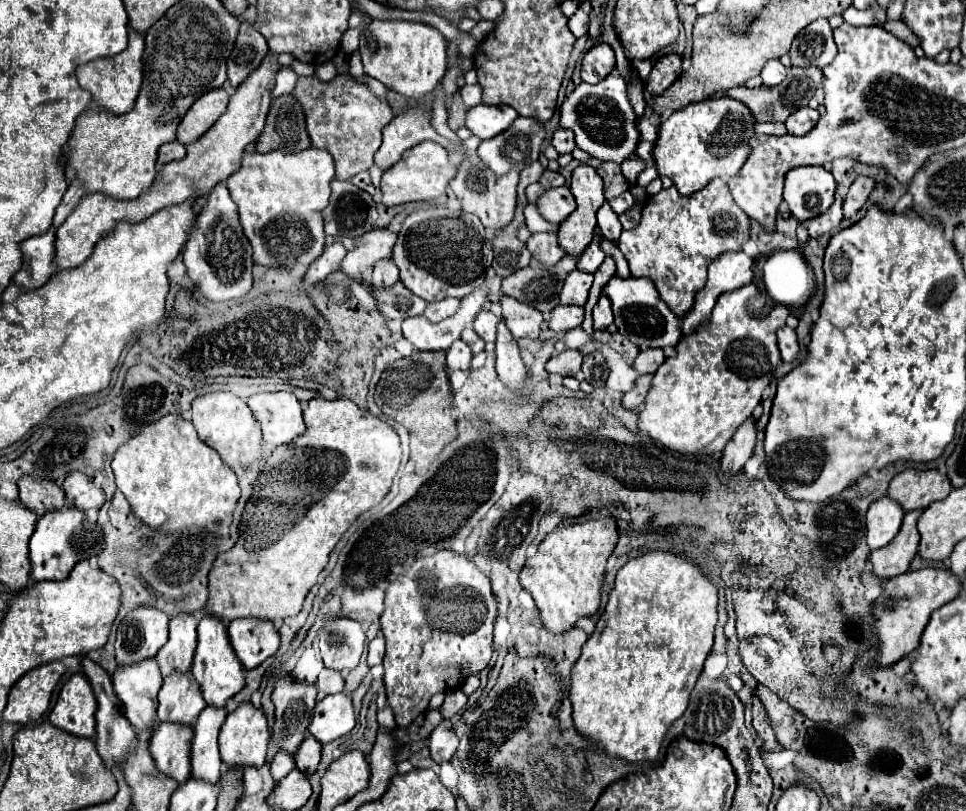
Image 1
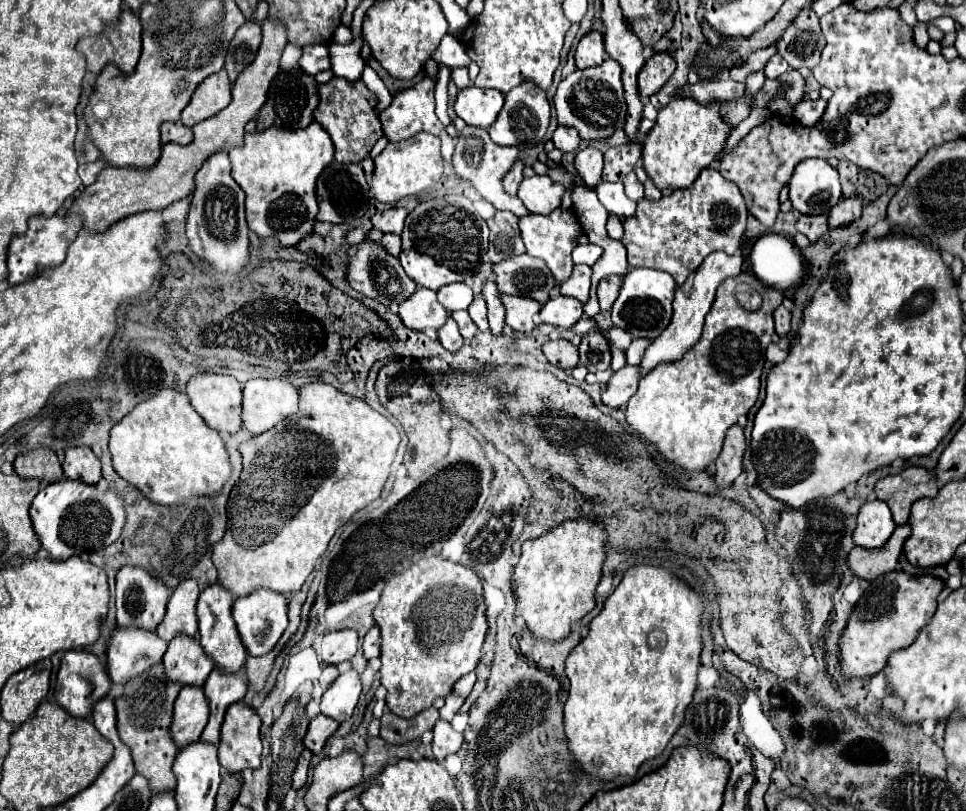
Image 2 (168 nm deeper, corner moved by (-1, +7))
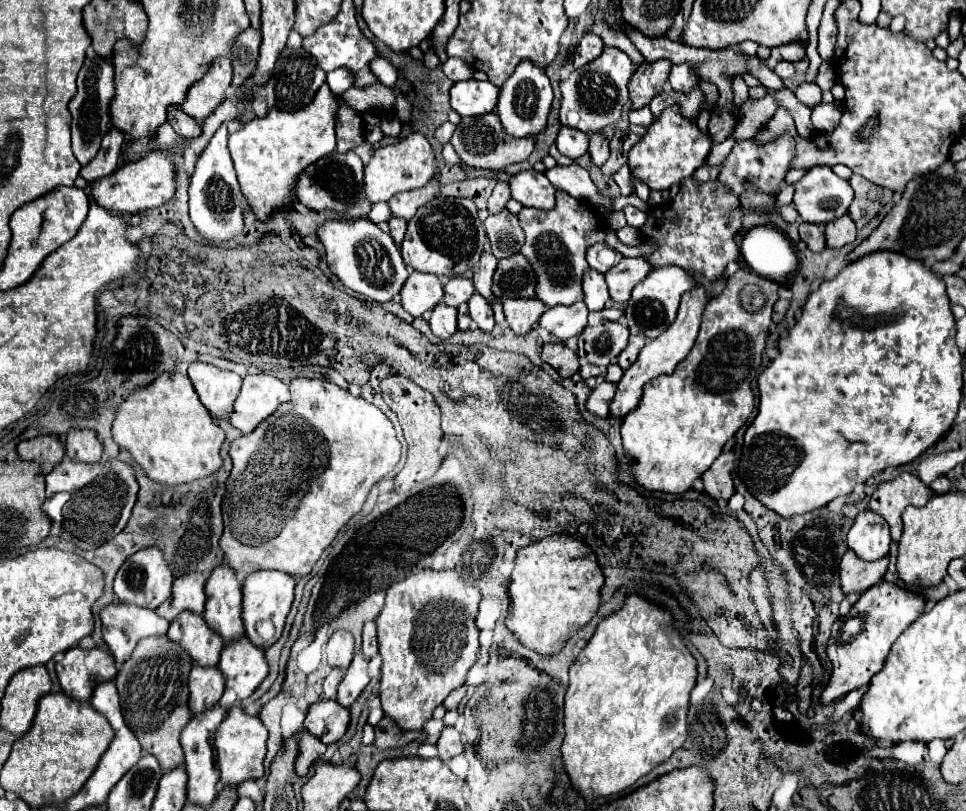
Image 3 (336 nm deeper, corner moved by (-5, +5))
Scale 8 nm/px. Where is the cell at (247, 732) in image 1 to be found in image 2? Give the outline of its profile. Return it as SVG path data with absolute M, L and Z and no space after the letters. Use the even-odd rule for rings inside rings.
M234 702L224 716L218 760L228 772L242 772L246 768L260 768L260 754L260 716L254 708Z

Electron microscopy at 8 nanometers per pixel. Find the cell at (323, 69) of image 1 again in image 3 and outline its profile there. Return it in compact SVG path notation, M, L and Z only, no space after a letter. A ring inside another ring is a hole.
M324 83L304 110L268 110L264 118L254 118L230 134L228 150L242 194L260 220L266 220L276 210L290 208L294 204L294 184L300 172L336 148L334 128L338 106L338 96Z

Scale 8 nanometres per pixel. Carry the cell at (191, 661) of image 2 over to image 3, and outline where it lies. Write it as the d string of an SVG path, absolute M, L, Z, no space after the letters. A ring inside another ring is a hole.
M178 614L170 624L168 638L178 642L200 666L216 666L224 648L222 636L206 624L204 614Z

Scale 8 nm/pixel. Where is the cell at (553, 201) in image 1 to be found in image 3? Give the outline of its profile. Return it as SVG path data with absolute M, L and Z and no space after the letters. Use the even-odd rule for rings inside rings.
M524 170L508 180L510 194L514 200L518 200L522 206L532 206L540 210L550 210L554 206L554 194L556 188L548 182L548 178L542 172Z

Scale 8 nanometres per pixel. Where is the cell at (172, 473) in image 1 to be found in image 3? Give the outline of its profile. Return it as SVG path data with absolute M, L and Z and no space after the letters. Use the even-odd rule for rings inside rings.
M180 372L160 374L160 378L152 380L148 386L134 390L116 410L112 436L120 446L124 446L132 454L132 458L142 466L142 470L160 484L186 484L210 476L222 466L220 446L224 442L224 430L216 424L206 406L200 402L190 378Z

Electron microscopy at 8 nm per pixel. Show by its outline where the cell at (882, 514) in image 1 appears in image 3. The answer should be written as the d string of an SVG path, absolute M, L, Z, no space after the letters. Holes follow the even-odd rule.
M864 510L856 516L854 526L848 532L848 548L862 560L874 562L888 556L890 530L880 514Z

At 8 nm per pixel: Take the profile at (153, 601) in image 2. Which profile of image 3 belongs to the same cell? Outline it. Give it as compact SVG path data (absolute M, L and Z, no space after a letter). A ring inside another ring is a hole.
M150 546L150 548L138 550L120 566L120 570L114 578L114 592L116 592L120 602L132 602L136 606L146 606L146 608L154 610L170 596L172 582L174 582L172 570L168 568L160 548Z

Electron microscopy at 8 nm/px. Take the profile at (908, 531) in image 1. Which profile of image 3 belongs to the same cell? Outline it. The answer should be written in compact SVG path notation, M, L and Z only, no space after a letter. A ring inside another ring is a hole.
M848 550L840 560L840 586L844 594L852 592L862 594L864 590L882 580L886 566L888 566L888 556L876 562L864 562L852 550Z

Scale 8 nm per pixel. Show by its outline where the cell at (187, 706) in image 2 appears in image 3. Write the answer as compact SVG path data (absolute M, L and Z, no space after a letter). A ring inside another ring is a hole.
M194 666L190 672L190 710L198 714L214 706L224 694L224 676L218 666L202 668Z

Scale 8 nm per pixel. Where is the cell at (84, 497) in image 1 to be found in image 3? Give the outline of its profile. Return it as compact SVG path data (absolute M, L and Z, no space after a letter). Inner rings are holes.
M70 430L66 438L66 456L78 462L98 462L102 456L102 444L94 430Z

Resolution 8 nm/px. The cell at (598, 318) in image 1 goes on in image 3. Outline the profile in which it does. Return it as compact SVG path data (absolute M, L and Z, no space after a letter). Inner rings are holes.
M622 258L612 270L606 274L610 298L624 304L630 298L632 288L642 282L654 266L646 258Z

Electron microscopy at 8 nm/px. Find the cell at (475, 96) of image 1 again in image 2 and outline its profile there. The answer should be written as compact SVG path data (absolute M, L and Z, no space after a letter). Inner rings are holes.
M451 68L451 80L459 89L472 86L472 80L468 78L468 68Z

